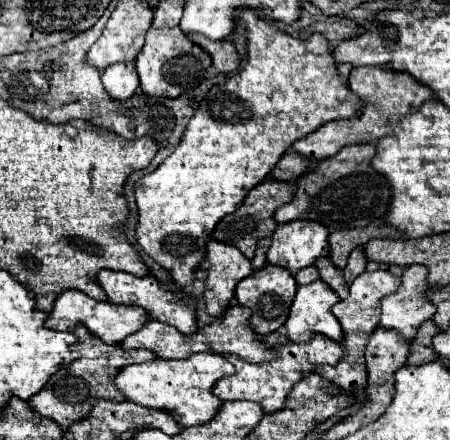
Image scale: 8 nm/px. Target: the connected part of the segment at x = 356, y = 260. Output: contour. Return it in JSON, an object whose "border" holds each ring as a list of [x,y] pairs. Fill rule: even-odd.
{"border":[[[356,247],[352,253],[350,253],[350,257],[348,257],[348,265],[344,267],[344,281],[350,285],[354,279],[356,279],[356,275],[360,275],[360,273],[364,273],[366,271],[366,259],[364,259],[364,251],[362,251],[362,247]]]}

